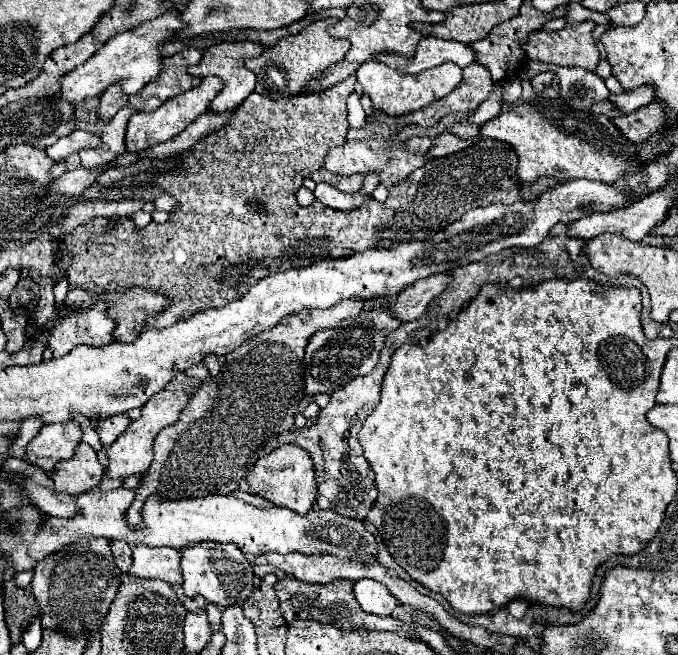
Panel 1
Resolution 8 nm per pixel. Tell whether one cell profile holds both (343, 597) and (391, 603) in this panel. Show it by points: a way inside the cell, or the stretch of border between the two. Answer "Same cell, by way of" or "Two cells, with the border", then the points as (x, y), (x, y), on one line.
Two cells, with the border (354, 583), (352, 591), (355, 595), (356, 603), (359, 603), (360, 607), (363, 608), (365, 612), (382, 617), (392, 616)

